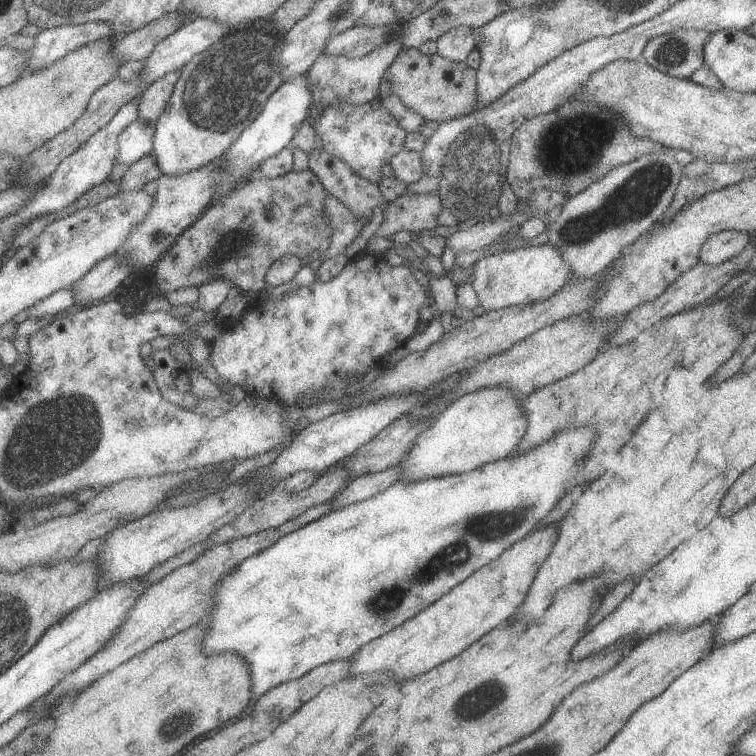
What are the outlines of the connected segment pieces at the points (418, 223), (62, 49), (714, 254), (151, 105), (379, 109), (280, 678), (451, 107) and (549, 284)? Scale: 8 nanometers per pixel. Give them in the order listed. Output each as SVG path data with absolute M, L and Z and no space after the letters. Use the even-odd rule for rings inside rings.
M407 189L384 210L384 220L376 234L389 238L401 230L420 233L439 228L441 225L437 222L437 216L443 210L442 197L442 191L419 194Z
M95 21L83 25L61 25L43 29L36 35L35 45L30 48L31 58L27 60L25 73L39 72L85 44L112 38L113 31L109 22Z
M723 230L717 234L709 234L701 244L698 259L709 266L718 265L743 251L751 238L746 232Z
M181 68L175 70L175 72L169 72L163 78L151 83L147 90L144 90L145 94L143 94L141 104L139 104L139 122L157 124L161 115L167 110L169 102L171 102L171 97L175 92L181 75Z
M381 99L371 100L365 104L337 104L323 109L315 118L314 127L320 144L325 150L341 160L345 160L353 172L367 178L375 184L380 183L385 175L383 165L391 164L393 156L407 149L405 136L409 134L397 118L381 104Z
M563 430L557 432L553 438L547 442L541 442L539 446L519 454L516 452L507 456L505 459L487 463L481 468L475 468L471 472L461 474L449 474L449 476L437 476L437 478L425 478L419 482L397 481L387 490L345 508L336 509L319 520L304 526L301 530L296 530L291 534L281 538L277 544L273 544L269 550L264 550L261 554L255 554L241 562L239 568L235 568L231 574L225 576L215 588L215 606L206 619L209 622L209 636L203 642L203 652L207 654L217 654L217 652L235 652L247 660L253 672L253 694L255 701L266 692L273 690L276 686L285 682L297 680L305 676L314 668L329 662L345 660L351 658L357 651L372 640L381 638L386 632L391 632L394 628L405 624L420 612L427 610L429 606L435 604L442 596L451 592L453 588L459 586L467 580L476 570L483 568L485 564L495 560L503 551L507 550L522 539L525 535L535 530L535 526L554 508L557 502L566 500L567 478L571 474L571 466L579 462L585 452L589 450L593 440L593 430Z
M403 47L388 72L393 95L399 96L427 121L442 123L473 114L479 109L478 69L470 68L466 62L455 63L438 52L426 55L420 48Z
M547 242L493 253L475 264L473 288L478 296L479 304L486 311L547 300L569 280L572 274L565 260L561 258L561 254Z

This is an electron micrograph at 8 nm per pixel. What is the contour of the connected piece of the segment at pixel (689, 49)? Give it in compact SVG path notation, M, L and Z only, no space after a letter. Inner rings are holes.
M679 29L656 36L645 45L641 60L659 72L688 79L704 65L703 44L709 34L706 30Z

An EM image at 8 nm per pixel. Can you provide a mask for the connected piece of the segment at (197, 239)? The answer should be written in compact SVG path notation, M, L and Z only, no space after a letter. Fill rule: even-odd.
M311 169L297 172L293 170L279 178L260 177L245 186L233 190L227 196L217 197L205 214L192 224L177 239L177 242L157 262L157 286L163 294L181 288L203 286L212 279L225 278L231 280L237 289L254 295L268 287L269 269L287 254L305 258L311 252L319 250L322 257L331 250L335 229L327 222L327 188Z

